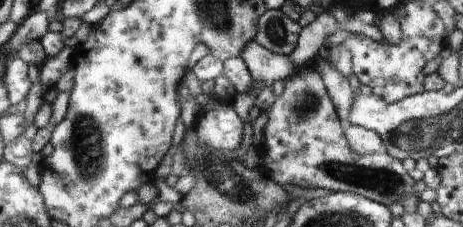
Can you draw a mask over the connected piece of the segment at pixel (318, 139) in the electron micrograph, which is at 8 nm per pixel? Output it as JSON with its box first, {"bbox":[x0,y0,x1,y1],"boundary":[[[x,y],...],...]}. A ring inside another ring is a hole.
{"bbox":[261,71,418,208],"boundary":[[[300,71],[293,74],[284,85],[285,91],[278,93],[273,106],[268,111],[269,121],[265,127],[265,143],[261,151],[264,161],[264,172],[275,183],[283,187],[321,188],[333,192],[351,192],[370,201],[385,205],[389,208],[393,203],[406,205],[407,197],[411,194],[418,198],[414,190],[416,182],[404,169],[402,162],[387,152],[358,155],[347,144],[343,135],[342,123],[338,117],[321,79],[316,71]]]}

